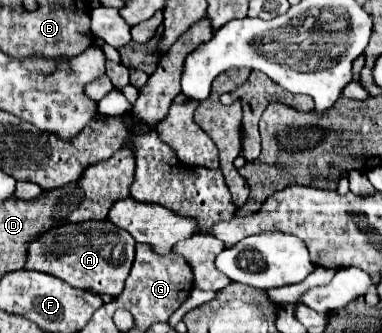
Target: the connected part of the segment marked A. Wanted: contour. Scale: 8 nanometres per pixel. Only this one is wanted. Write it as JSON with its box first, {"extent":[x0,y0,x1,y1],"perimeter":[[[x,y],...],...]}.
{"extent":[24,220,136,296],"perimeter":[[[108,220],[62,224],[28,242],[24,268],[52,274],[82,290],[118,296],[124,290],[124,282],[134,262],[134,248],[136,240],[126,230],[120,230]]]}

